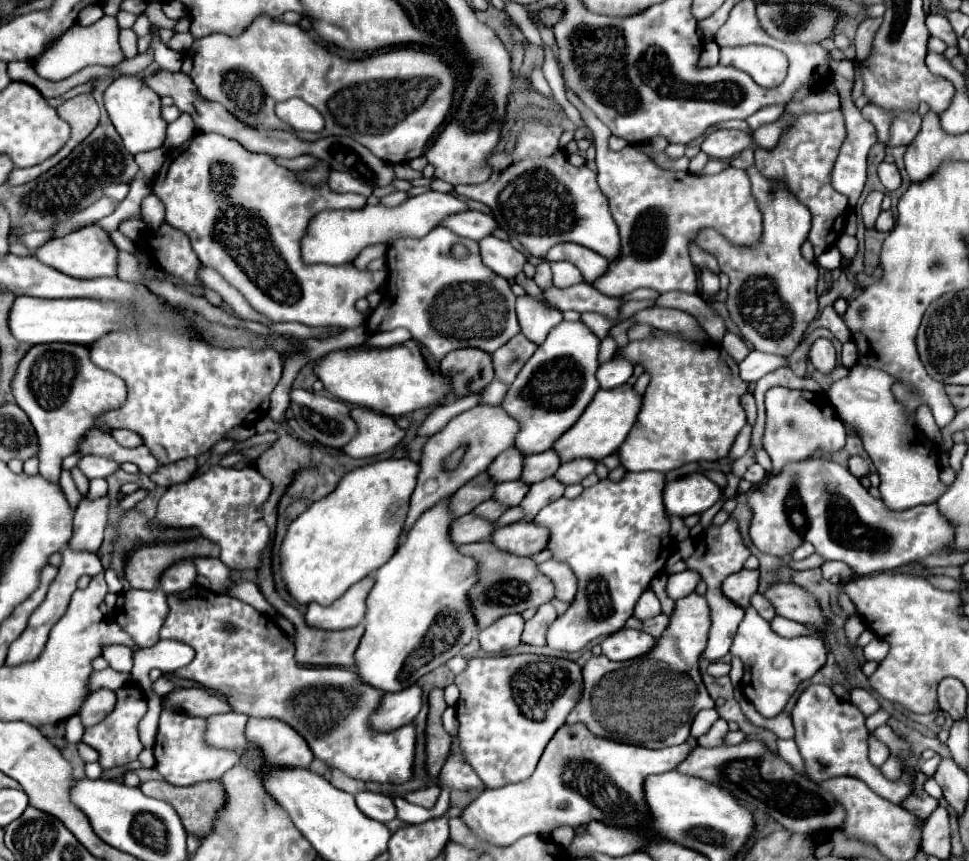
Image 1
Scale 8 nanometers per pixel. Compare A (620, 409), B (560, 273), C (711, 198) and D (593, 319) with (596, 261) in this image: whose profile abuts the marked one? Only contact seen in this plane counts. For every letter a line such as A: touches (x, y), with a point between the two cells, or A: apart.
A: apart
B: touches (572, 264)
C: touches (602, 274)
D: apart

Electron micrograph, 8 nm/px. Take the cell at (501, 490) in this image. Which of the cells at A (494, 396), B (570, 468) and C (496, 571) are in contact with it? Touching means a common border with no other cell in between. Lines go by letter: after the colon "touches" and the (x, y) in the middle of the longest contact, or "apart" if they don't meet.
A: apart
B: apart
C: apart

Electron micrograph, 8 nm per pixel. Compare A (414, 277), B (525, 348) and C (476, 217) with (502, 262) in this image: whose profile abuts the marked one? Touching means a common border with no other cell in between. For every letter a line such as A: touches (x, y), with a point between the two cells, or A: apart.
A: touches (488, 267)
B: apart
C: touches (485, 236)

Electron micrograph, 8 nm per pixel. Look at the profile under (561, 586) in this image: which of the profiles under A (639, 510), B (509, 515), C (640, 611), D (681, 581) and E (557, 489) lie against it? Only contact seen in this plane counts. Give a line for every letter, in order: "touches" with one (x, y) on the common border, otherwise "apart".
A: touches (572, 572)
B: apart
C: apart
D: apart
E: apart

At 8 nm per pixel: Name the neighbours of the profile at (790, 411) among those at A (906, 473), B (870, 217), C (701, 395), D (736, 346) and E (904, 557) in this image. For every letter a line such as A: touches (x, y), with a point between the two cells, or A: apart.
A: touches (835, 410)
B: apart
C: apart
D: apart
E: touches (799, 460)

